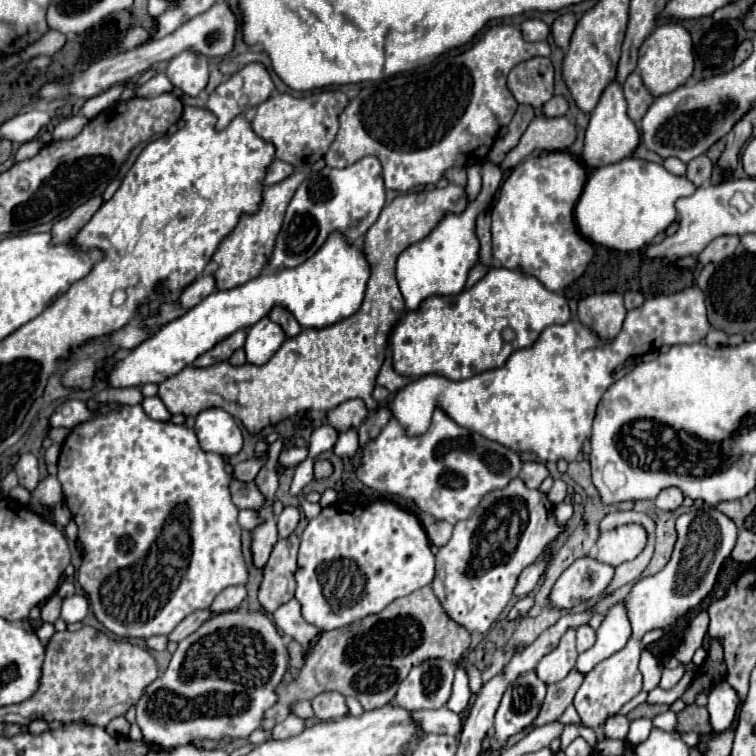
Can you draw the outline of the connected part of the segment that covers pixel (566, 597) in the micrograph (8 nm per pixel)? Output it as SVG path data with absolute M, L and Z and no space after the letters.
M581 557L561 573L549 599L555 609L573 609L587 599L599 597L609 585L611 577L611 565L591 557Z

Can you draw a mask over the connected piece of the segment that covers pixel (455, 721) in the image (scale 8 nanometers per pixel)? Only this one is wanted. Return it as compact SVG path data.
M441 707L437 711L415 711L413 721L419 723L427 733L445 733L457 737L461 731L461 717L447 707Z

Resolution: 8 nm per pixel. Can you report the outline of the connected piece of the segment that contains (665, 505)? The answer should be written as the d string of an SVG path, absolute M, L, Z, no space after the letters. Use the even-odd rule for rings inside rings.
M669 487L669 489L663 489L657 499L655 499L655 505L663 511L673 511L677 509L679 505L683 503L683 493L677 489L677 487Z

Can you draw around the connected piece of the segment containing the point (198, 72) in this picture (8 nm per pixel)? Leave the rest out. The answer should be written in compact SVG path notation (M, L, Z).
M183 51L169 61L167 77L177 89L195 97L208 83L209 60L199 53Z

